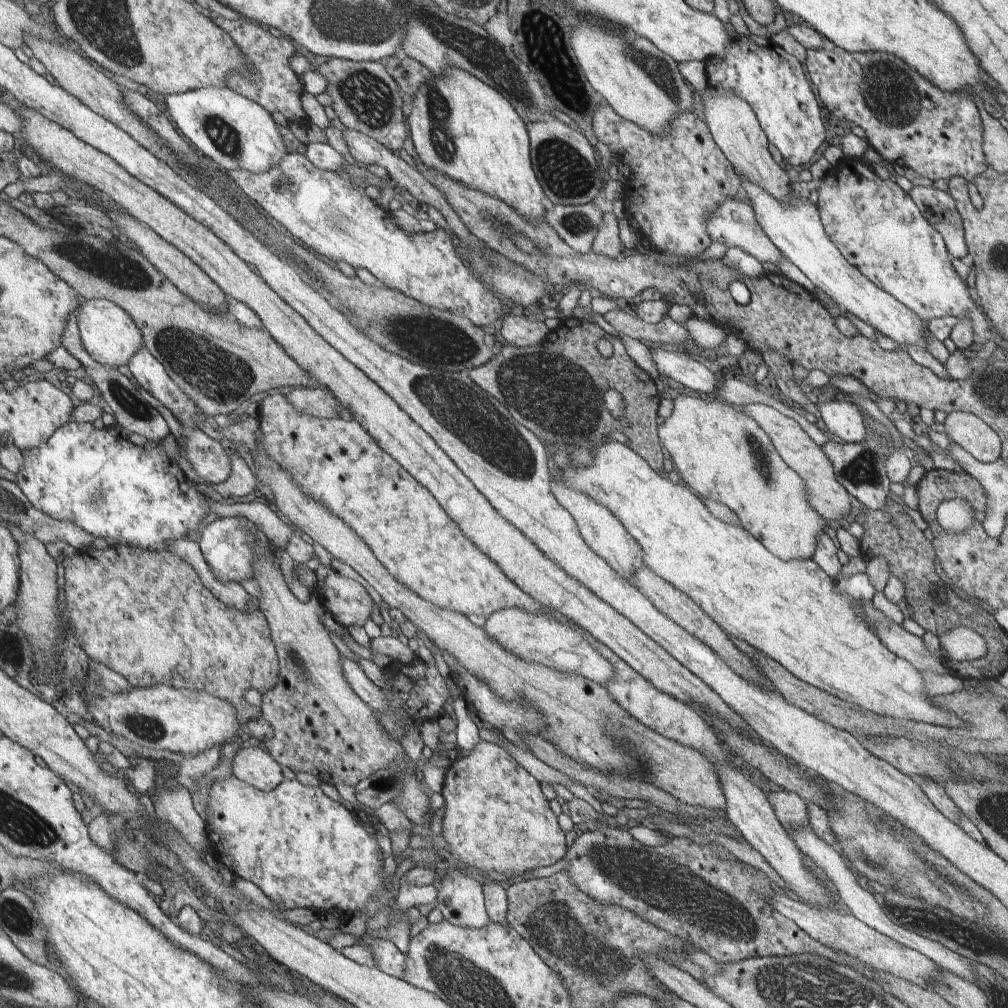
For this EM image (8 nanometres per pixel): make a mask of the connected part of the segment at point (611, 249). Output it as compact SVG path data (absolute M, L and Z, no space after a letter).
M608 207L606 209L603 223L600 225L596 236L594 237L592 250L599 255L618 259L627 253L627 250L620 241L620 229L618 229L618 220Z

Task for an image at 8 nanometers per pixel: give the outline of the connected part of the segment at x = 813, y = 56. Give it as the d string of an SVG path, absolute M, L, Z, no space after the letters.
M823 37L823 47L821 49L807 50L806 68L808 71L808 78L810 82L818 88L818 98L822 100L823 106L828 108L836 118L839 118L842 122L848 120L848 122L854 122L854 124L861 126L868 138L869 145L871 145L883 158L894 164L900 166L908 166L912 168L914 172L917 172L920 176L927 176L930 180L945 180L948 181L952 177L959 176L965 178L968 182L968 197L970 197L970 203L978 209L983 209L983 198L979 193L979 190L975 184L975 179L990 168L985 152L983 151L983 120L980 116L980 112L974 103L974 98L965 91L960 93L947 93L940 90L937 86L934 86L929 80L926 80L921 74L918 74L916 70L910 68L903 60L897 59L894 55L886 53L851 53L843 48L837 47L832 41Z

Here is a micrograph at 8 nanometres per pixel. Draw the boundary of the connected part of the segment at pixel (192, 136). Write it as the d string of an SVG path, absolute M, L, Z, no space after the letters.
M206 87L166 95L164 102L180 132L193 142L206 159L216 162L218 170L222 172L242 169L251 173L263 173L272 167L278 167L288 155L277 122L272 120L267 109L230 88Z

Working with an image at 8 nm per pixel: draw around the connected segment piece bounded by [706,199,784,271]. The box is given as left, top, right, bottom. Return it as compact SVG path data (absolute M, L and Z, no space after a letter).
M726 199L720 206L707 216L707 231L710 233L712 240L722 242L724 246L740 248L746 254L752 255L758 262L766 267L777 271L778 262L784 257L782 251L768 238L768 235L761 229L760 223L756 218L753 208L743 203Z

